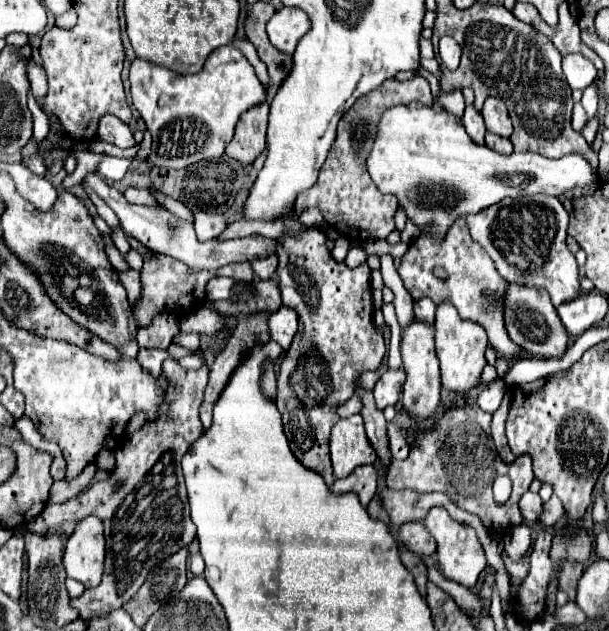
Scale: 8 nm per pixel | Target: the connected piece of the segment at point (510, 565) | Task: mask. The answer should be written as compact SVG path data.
M505 551L502 552L501 558L505 564L507 572L510 575L510 590L513 592L513 586L523 581L523 578L527 575L529 570L529 562L525 560L525 563L514 563Z

